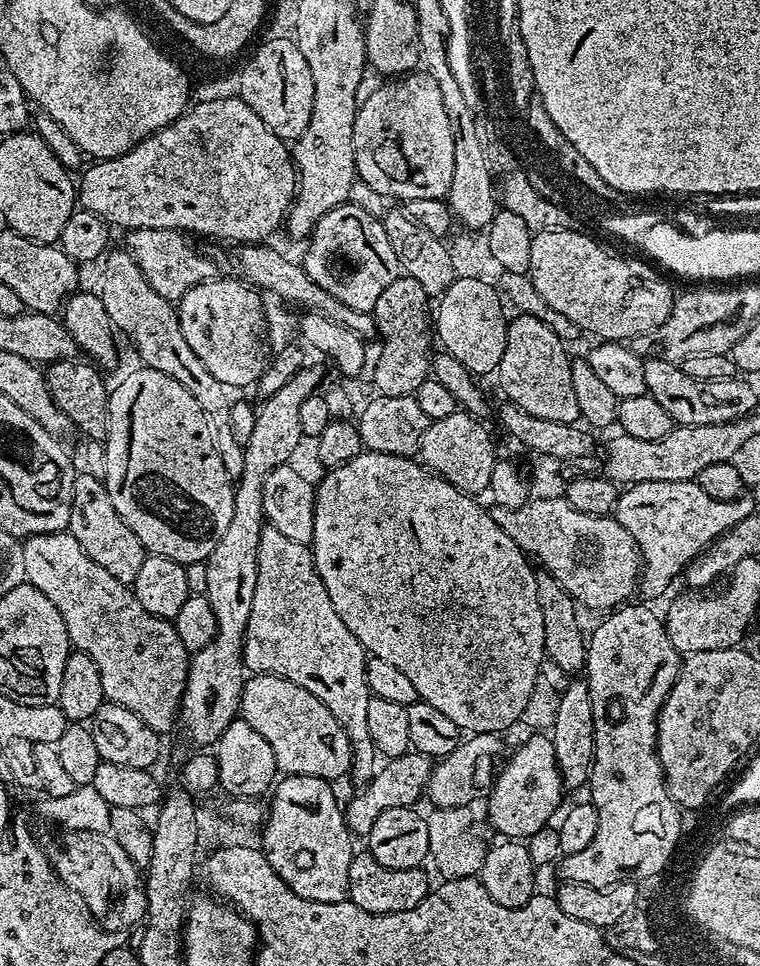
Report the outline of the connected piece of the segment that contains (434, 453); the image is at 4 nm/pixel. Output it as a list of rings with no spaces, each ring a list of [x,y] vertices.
[[[463,410],[450,414],[450,418],[433,420],[429,423],[426,434],[422,434],[418,453],[425,468],[439,474],[458,490],[474,497],[487,493],[490,474],[494,471],[498,459],[496,444],[484,423],[483,419],[469,416]]]

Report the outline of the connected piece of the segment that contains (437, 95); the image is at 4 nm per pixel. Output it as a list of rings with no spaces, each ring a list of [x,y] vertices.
[[[413,71],[395,82],[384,82],[381,88],[366,96],[357,107],[354,118],[354,162],[359,183],[370,186],[370,190],[386,198],[393,196],[397,202],[410,198],[447,197],[454,173],[454,137],[442,106],[442,93],[430,73]]]

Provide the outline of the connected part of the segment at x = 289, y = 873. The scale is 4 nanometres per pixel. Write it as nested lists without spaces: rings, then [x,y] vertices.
[[[289,776],[277,779],[271,789],[272,805],[267,805],[266,819],[263,821],[264,844],[262,851],[266,862],[302,898],[310,898],[314,902],[342,902],[348,899],[348,883],[350,882],[350,862],[354,855],[352,849],[353,833],[348,831],[342,804],[336,801],[336,792],[329,781],[313,776]]]

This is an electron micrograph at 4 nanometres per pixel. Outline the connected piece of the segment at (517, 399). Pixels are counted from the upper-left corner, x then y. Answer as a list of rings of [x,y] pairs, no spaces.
[[[521,314],[513,317],[508,320],[506,350],[502,350],[498,369],[500,388],[508,395],[505,396],[507,403],[526,410],[526,414],[534,414],[534,418],[576,424],[580,420],[580,411],[574,395],[574,382],[570,382],[572,360],[568,356],[569,349],[546,322]]]

